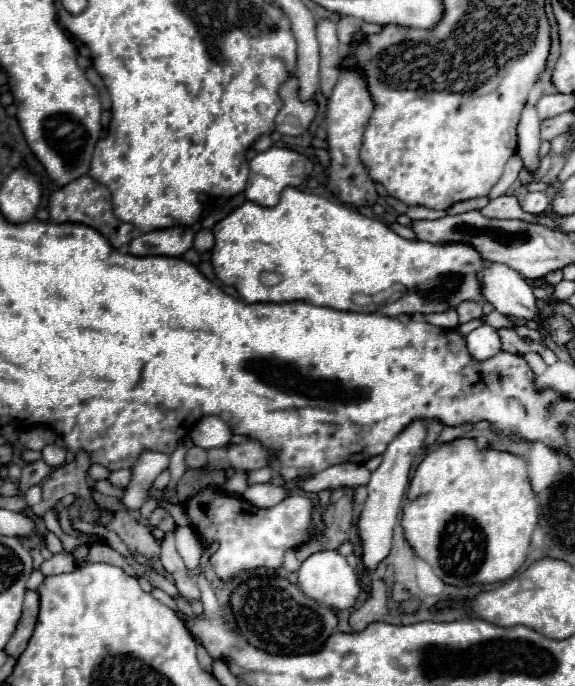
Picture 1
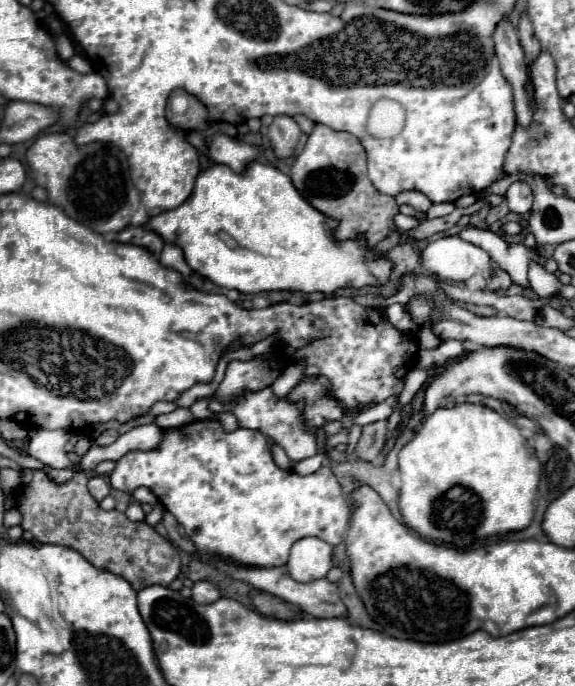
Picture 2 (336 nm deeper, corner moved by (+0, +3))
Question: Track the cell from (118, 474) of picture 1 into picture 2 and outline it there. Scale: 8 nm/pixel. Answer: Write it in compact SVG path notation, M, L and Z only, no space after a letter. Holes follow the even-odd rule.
M35 471L33 479L29 485L21 485L17 491L5 493L5 509L17 509L21 513L21 527L25 531L31 531L35 541L39 543L51 543L51 545L63 545L69 547L77 553L81 553L93 567L97 569L105 569L117 577L123 577L125 581L131 583L131 587L135 591L141 591L149 585L163 585L169 587L171 581L179 575L181 571L181 559L177 549L171 545L171 541L167 541L165 537L161 537L153 527L149 527L145 521L133 523L125 517L125 513L121 511L103 511L99 507L99 503L89 495L87 491L87 473L83 471L75 471L75 477L63 485L53 483L43 471Z

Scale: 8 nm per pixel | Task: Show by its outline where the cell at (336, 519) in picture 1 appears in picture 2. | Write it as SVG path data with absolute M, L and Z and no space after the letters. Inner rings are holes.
M387 419L365 425L361 439L357 443L359 457L365 461L373 461L381 453L385 441L387 441Z

